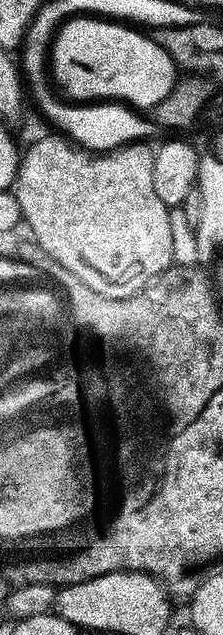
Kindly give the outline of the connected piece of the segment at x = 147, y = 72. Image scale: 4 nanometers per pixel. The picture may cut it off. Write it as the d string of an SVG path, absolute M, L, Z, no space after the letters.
M97 16L70 18L53 41L51 73L54 83L73 100L116 100L133 108L151 108L159 104L159 100L163 100L163 96L167 96L177 83L179 71L171 56L167 56L167 52L163 52L163 48L159 48L159 44L155 44L148 33L140 34L137 30L140 29L117 20L102 20Z

